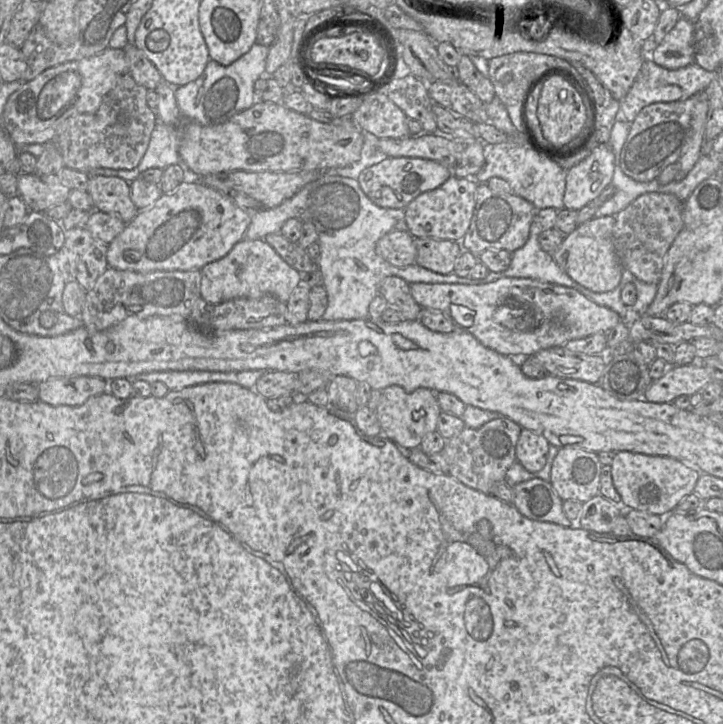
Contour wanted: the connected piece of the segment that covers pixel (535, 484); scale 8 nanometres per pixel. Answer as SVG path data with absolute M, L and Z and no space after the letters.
M533 478L516 484L512 505L531 520L570 527L571 521L563 511L563 500L557 495L550 481Z

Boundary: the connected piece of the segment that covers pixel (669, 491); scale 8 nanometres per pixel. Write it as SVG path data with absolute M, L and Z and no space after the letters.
M618 451L611 464L611 476L613 485L621 497L622 502L629 508L643 511L653 515L667 516L688 495L693 493L700 473L674 458L646 455L630 451Z

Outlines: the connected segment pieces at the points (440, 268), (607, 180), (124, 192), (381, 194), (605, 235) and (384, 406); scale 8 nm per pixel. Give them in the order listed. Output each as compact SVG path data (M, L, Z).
M415 238L416 263L438 274L454 272L456 260L462 253L462 245L454 240Z
M607 144L596 146L590 154L566 172L564 208L579 211L590 201L597 198L611 183L615 168L615 158Z
M114 176L90 177L88 194L93 209L129 223L139 212L130 197L130 183Z
M388 157L362 170L357 180L363 192L377 206L405 209L417 196L440 187L451 176L447 167L429 159Z
M614 216L594 217L564 235L561 245L552 253L555 262L572 280L596 293L614 290L624 271L613 245L614 225Z
M391 385L382 390L376 409L384 437L396 443L405 452L419 448L423 438L437 430L440 413L441 408L434 391L417 388L412 392L407 392L398 385Z

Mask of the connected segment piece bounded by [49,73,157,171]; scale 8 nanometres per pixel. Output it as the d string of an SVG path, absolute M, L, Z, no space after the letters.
M125 73L119 76L95 113L79 114L64 120L49 141L59 149L64 166L77 171L98 168L131 170L137 167L147 151L152 131L157 124L156 114L147 105L147 93L145 87L137 84L129 73Z

